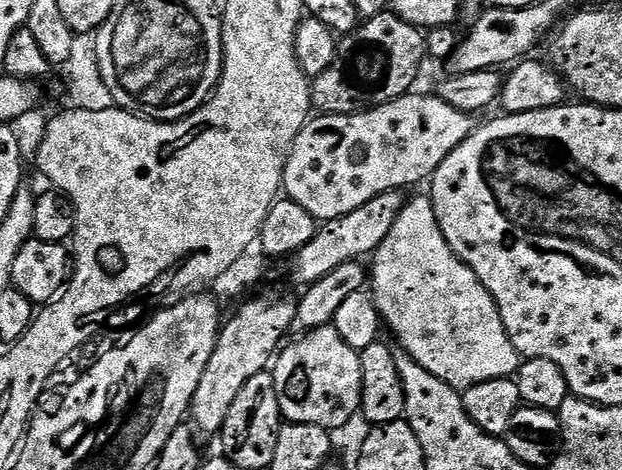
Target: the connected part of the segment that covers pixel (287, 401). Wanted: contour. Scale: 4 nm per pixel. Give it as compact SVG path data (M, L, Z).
M333 324L316 326L293 340L295 342L291 346L286 344L281 347L272 366L281 417L286 422L316 424L325 430L337 432L341 426L346 426L353 420L354 414L356 418L362 404L362 369L359 351L353 350L348 344L344 344L344 340L340 340L340 332L336 332Z

